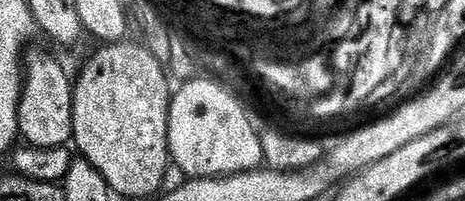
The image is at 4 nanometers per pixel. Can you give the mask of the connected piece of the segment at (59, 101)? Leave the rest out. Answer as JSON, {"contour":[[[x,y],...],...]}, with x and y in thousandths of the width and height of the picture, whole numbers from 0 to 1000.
{"contour":[[[60,249],[54,274],[54,348],[49,358],[49,458],[41,488],[41,662],[43,687],[67,731],[75,736],[123,736],[138,731],[155,697],[155,622],[157,622],[157,483],[161,478],[161,443],[157,428],[155,378],[144,378],[144,353],[108,274],[101,254],[67,254]]]}

